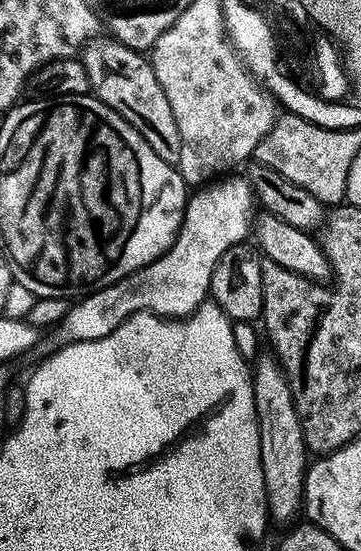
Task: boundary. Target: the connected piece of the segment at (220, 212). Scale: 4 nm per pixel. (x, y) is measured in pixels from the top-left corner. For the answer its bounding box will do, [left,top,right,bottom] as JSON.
[33,175,257,359]

